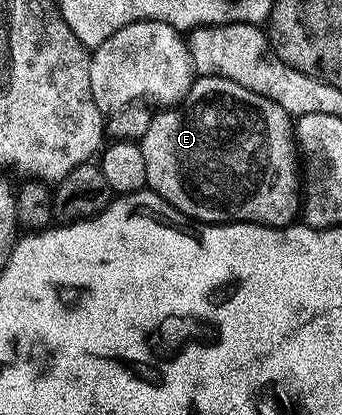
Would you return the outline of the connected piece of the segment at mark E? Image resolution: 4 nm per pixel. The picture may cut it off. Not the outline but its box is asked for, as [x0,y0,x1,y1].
[140,77,300,229]

